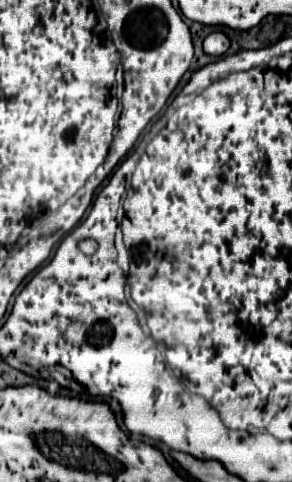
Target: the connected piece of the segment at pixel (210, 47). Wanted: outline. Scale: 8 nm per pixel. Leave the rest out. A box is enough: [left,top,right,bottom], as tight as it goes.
[202,31,230,57]

